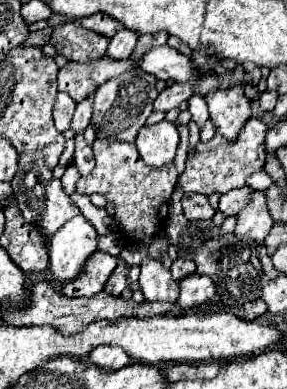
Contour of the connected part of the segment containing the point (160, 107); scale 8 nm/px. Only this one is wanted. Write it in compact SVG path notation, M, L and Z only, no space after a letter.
M175 83L157 95L157 99L153 101L153 111L169 111L189 97L191 97L191 91L187 91L187 87Z

